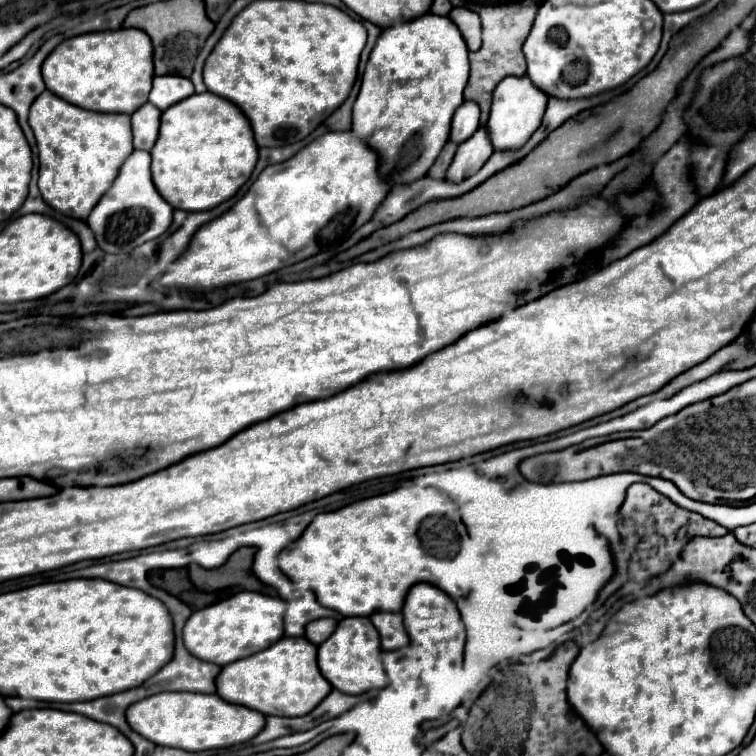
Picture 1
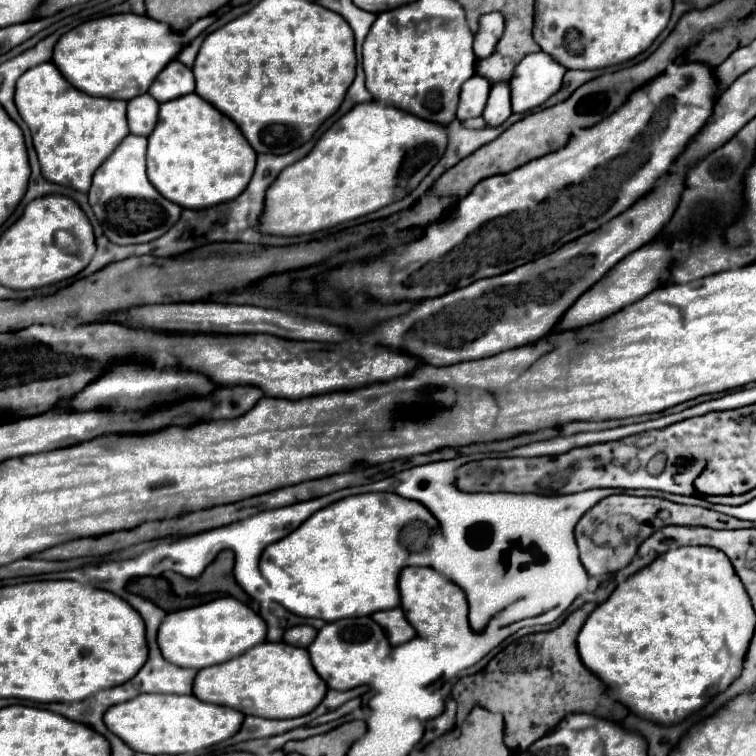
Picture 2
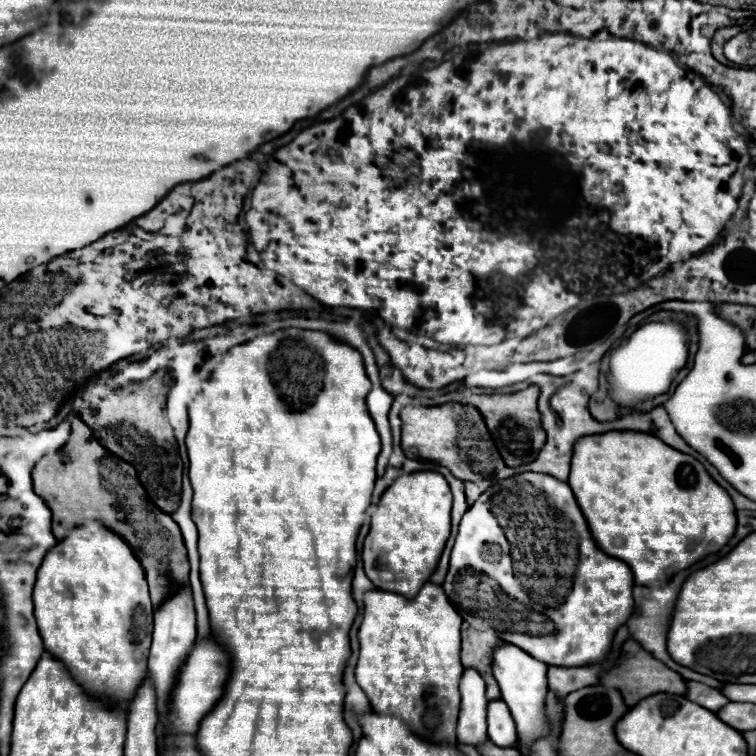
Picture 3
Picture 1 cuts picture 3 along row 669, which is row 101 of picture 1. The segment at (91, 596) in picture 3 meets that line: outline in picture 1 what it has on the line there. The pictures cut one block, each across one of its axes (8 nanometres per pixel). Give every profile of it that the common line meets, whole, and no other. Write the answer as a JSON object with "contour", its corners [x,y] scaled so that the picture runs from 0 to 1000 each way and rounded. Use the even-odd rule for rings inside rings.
{"contour":[[[180,37],[98,48],[69,66],[58,79],[56,98],[61,116],[98,140],[122,148],[175,151],[193,138],[201,116],[201,56],[196,45]]]}

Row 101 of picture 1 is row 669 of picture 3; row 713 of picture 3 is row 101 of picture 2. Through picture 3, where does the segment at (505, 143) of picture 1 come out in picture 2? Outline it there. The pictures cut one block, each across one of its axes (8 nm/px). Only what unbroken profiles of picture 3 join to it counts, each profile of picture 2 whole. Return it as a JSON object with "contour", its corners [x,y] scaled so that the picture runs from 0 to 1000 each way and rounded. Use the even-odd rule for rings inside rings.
{"contour":[[[698,71],[680,93],[675,106],[677,148],[698,148],[717,140],[733,122],[741,119],[746,87],[725,77],[725,71]]]}

